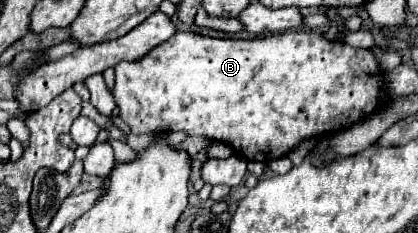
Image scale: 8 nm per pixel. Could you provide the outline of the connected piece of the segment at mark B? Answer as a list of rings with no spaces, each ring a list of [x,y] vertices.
[[[289,30],[289,32],[279,32],[279,34],[271,34],[271,36],[265,36],[265,38],[253,38],[253,40],[209,38],[209,36],[201,36],[201,34],[195,34],[195,32],[177,32],[167,42],[155,46],[149,54],[145,54],[145,58],[139,58],[137,62],[119,62],[115,66],[113,98],[115,98],[115,104],[119,106],[121,120],[131,128],[133,134],[149,134],[149,132],[157,132],[157,130],[165,130],[165,132],[185,130],[189,136],[205,136],[209,140],[225,142],[237,154],[241,154],[247,160],[257,160],[257,162],[269,164],[271,160],[281,158],[283,154],[287,154],[291,148],[295,148],[301,140],[305,140],[309,136],[323,134],[323,132],[329,132],[329,130],[337,130],[337,128],[361,122],[365,118],[365,114],[369,118],[373,112],[377,112],[381,108],[383,94],[379,94],[379,92],[381,92],[381,72],[379,72],[379,66],[375,62],[373,52],[363,50],[363,48],[353,48],[349,44],[329,42],[321,36],[321,32]]]

